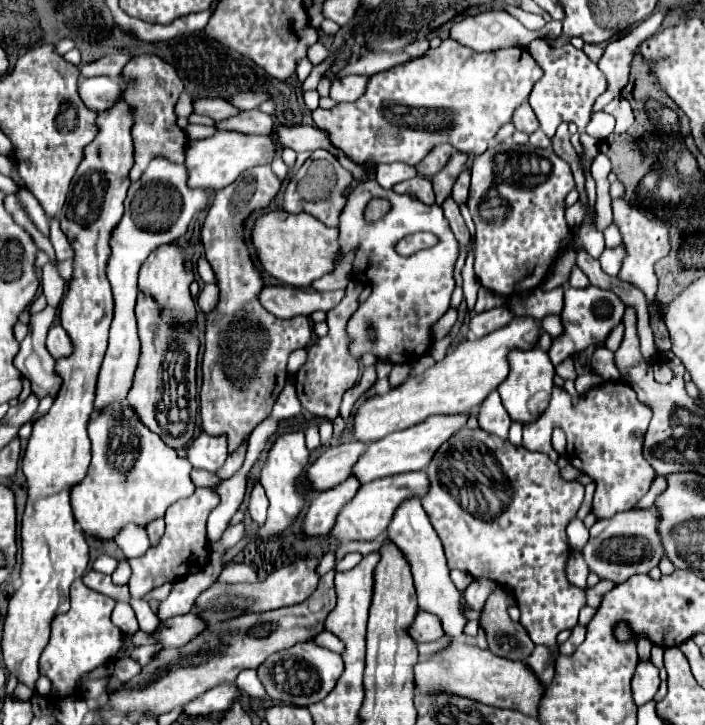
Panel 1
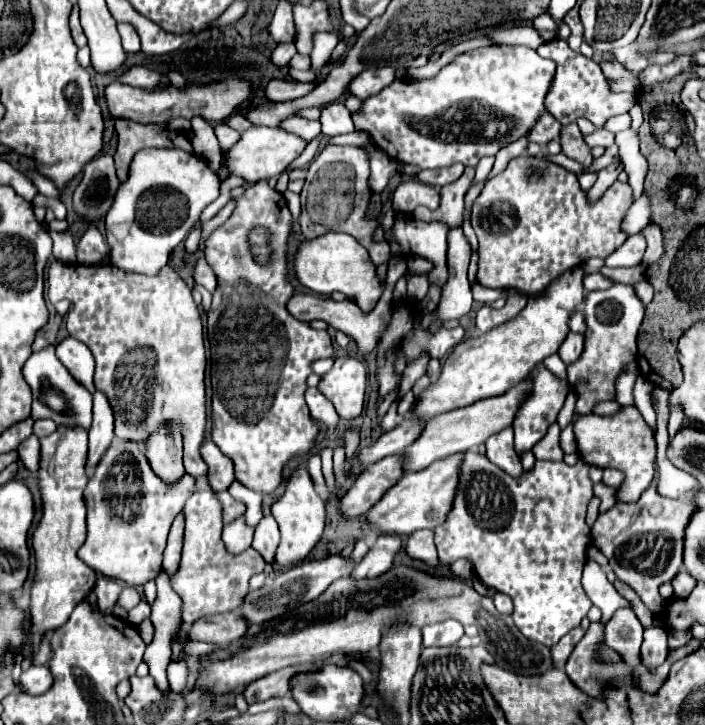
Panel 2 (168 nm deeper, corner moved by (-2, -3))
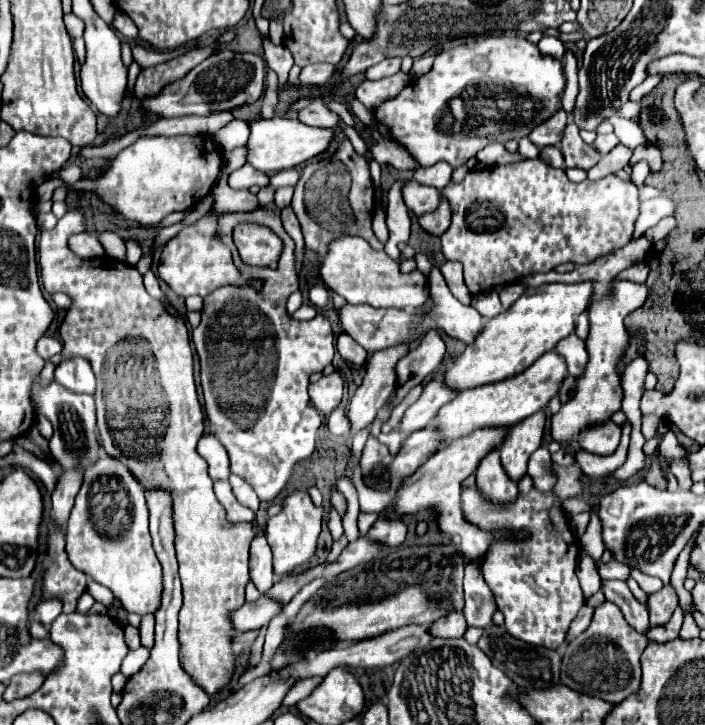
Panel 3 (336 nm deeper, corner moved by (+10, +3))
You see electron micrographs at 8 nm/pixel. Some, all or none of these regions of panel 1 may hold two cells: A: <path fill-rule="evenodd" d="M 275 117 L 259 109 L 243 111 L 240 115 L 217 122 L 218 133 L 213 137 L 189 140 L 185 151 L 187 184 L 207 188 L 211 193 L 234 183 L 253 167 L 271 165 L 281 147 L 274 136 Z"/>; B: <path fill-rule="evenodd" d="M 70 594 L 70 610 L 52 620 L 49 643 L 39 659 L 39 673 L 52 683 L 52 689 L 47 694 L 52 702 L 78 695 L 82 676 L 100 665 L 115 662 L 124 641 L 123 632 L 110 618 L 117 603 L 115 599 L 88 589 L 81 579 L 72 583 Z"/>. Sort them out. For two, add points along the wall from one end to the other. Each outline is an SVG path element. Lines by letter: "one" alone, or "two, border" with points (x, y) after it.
A: two, border (218, 130), (229, 129), (244, 133), (273, 134)
B: one

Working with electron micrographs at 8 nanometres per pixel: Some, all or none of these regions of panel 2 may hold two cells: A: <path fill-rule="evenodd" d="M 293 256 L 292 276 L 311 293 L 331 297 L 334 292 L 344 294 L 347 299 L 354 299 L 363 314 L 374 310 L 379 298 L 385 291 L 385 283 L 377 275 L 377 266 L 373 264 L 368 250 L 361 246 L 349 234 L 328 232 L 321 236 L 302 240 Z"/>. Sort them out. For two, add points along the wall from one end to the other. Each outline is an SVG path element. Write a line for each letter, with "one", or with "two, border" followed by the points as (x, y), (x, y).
A: one

